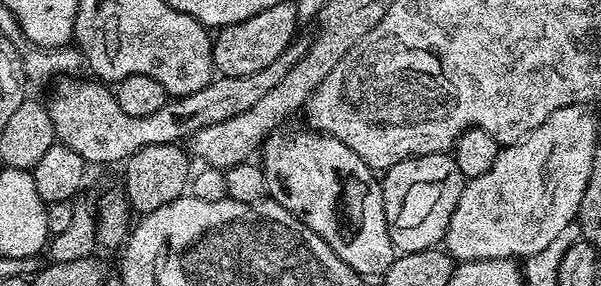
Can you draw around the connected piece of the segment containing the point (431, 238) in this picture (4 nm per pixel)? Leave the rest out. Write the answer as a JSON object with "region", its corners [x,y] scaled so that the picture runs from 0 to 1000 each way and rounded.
{"region":[[[724,535],[656,570],[637,608],[639,734],[654,864],[666,885],[687,885],[730,860],[755,748],[775,626],[757,545]]]}

